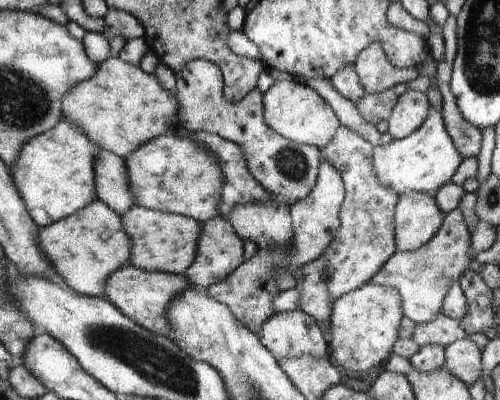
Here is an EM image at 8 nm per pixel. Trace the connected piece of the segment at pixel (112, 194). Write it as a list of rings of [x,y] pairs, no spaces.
[[[100,149],[95,160],[95,181],[96,199],[106,202],[120,216],[136,206],[126,159]]]

